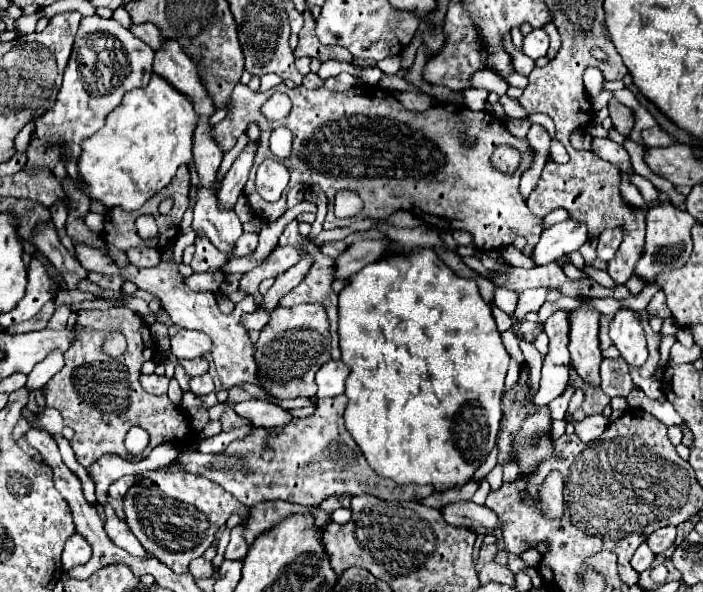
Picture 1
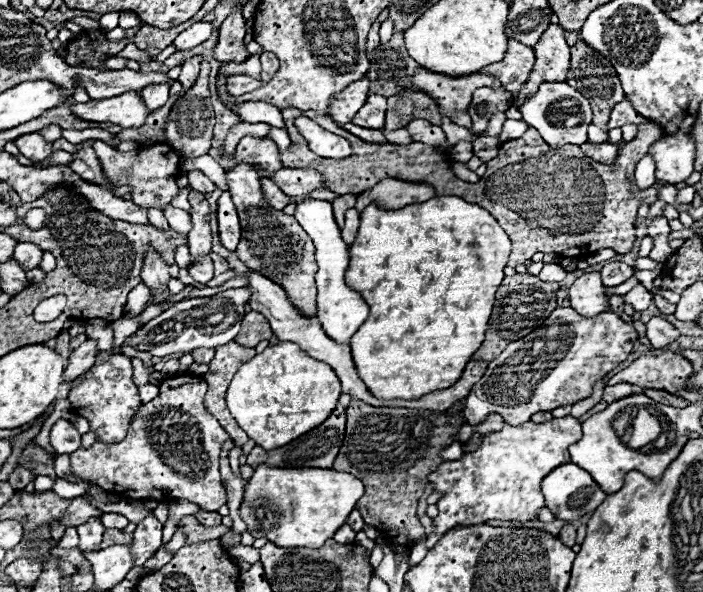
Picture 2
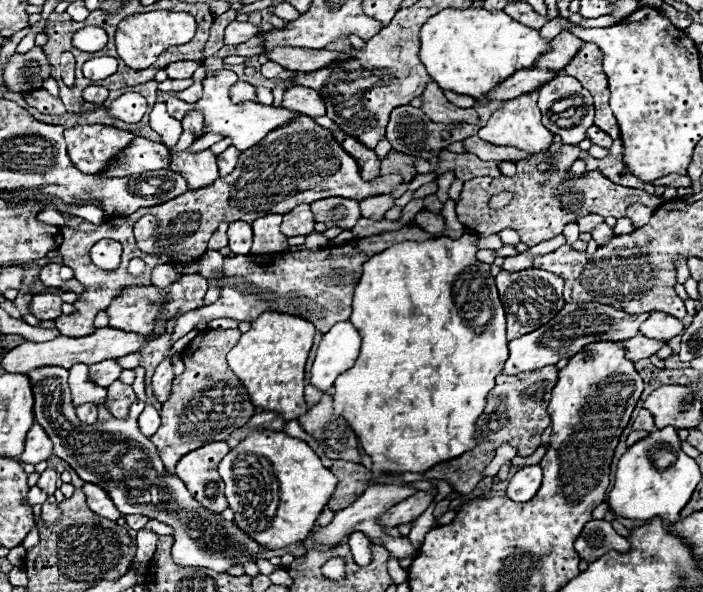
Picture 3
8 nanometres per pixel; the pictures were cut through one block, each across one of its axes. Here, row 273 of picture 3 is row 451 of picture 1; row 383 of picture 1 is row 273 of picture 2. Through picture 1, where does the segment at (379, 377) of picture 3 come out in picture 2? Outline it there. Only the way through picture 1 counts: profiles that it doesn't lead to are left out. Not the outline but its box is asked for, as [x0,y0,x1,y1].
[346,196,512,400]

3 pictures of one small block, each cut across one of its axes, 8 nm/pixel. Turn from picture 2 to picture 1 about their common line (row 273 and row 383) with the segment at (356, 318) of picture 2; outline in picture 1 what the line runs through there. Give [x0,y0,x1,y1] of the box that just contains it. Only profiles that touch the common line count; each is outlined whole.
[316,362,350,398]

